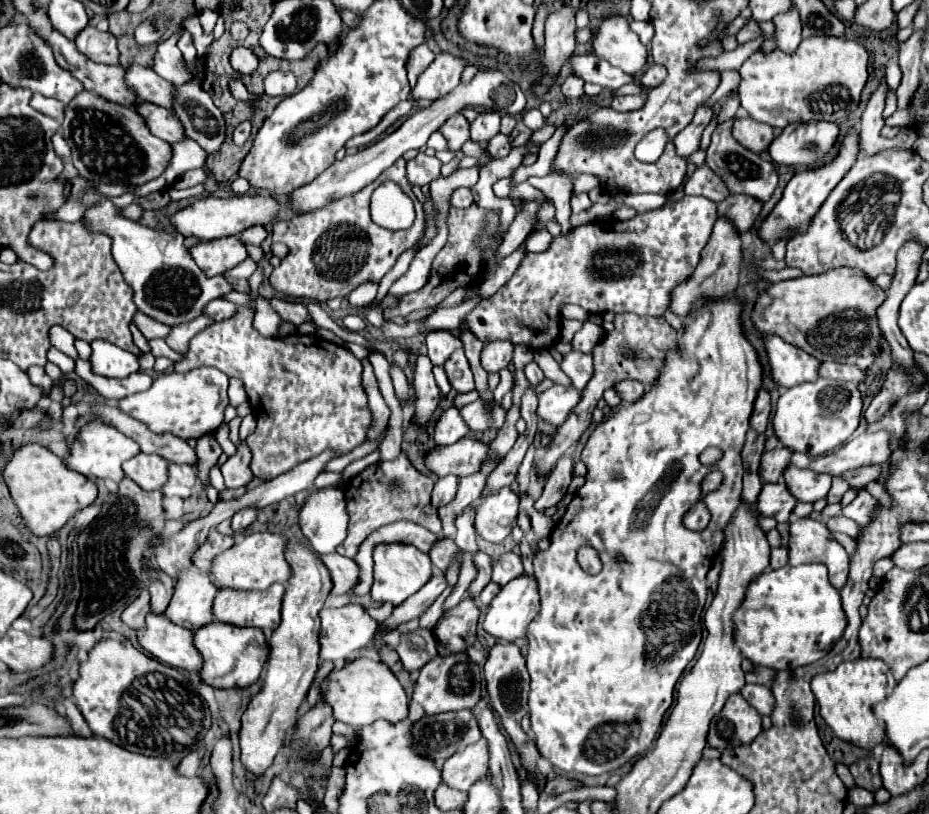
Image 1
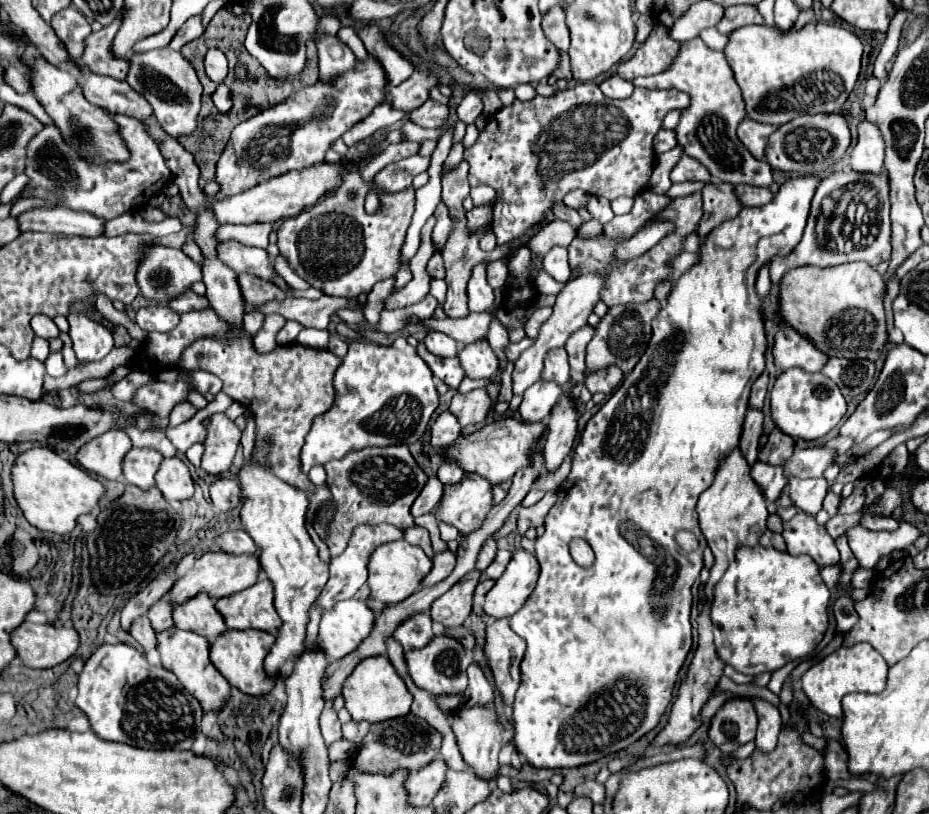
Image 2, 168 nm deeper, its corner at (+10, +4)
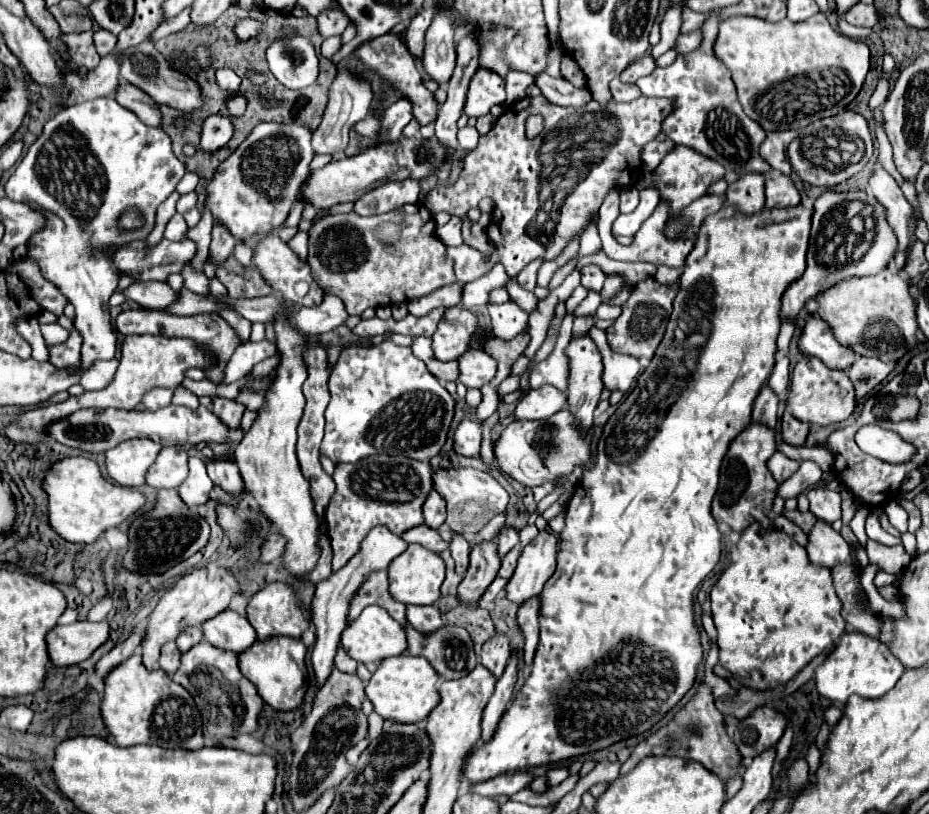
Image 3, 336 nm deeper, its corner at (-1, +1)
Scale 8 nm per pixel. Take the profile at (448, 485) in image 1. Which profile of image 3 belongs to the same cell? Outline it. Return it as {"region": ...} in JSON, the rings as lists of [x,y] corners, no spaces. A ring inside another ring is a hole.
{"region":[[[431,491],[427,501],[423,503],[423,517],[425,517],[425,525],[429,525],[433,529],[443,525],[443,521],[445,521],[445,499],[441,499],[441,495],[437,495],[437,491]]]}

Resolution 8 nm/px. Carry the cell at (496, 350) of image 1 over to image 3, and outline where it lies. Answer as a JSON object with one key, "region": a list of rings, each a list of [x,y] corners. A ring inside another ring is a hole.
{"region":[[[469,349],[459,359],[459,383],[465,387],[481,389],[497,373],[497,361],[483,349]]]}

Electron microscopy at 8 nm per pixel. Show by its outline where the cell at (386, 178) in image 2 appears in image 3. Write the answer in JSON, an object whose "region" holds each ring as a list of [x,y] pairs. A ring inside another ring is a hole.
{"region":[[[417,179],[381,183],[355,201],[355,211],[359,215],[389,213],[405,203],[415,203],[419,197],[419,191],[421,191],[421,181]]]}

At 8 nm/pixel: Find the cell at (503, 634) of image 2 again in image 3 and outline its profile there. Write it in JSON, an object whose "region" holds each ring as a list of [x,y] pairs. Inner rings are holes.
{"region":[[[533,597],[525,601],[517,611],[517,625],[523,633],[525,645],[523,645],[523,661],[525,667],[531,665],[537,643],[539,643],[539,623],[537,623],[537,611],[539,611],[539,597]]]}

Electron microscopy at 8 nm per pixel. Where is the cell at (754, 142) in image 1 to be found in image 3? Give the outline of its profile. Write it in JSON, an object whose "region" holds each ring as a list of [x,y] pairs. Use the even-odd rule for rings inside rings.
{"region":[[[769,131],[765,141],[761,143],[761,157],[777,169],[781,175],[791,173],[791,165],[787,163],[787,145],[797,137],[797,131]]]}

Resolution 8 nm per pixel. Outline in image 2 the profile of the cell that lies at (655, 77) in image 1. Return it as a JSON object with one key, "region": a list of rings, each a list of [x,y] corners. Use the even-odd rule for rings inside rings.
{"region":[[[654,20],[648,40],[636,50],[636,54],[630,60],[618,64],[618,76],[634,80],[638,76],[650,76],[662,72],[662,68],[666,68],[666,64],[674,60],[676,52],[678,52],[678,42],[670,40],[662,24]]]}

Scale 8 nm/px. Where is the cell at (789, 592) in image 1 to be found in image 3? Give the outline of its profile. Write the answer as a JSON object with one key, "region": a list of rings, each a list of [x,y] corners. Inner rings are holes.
{"region":[[[753,523],[749,525],[739,541],[737,541],[737,559],[733,563],[729,563],[729,567],[723,571],[723,575],[719,577],[719,581],[715,583],[715,587],[711,589],[711,611],[713,611],[713,621],[717,627],[717,645],[719,645],[719,663],[733,673],[735,679],[739,679],[745,687],[749,689],[773,689],[779,685],[785,685],[791,677],[795,677],[811,659],[815,659],[819,653],[823,653],[825,649],[831,649],[835,645],[835,641],[843,635],[845,631],[845,619],[841,615],[841,601],[837,599],[837,593],[833,591],[833,579],[831,579],[831,569],[809,563],[807,553],[801,545],[797,545],[789,535],[779,533],[775,529],[763,529],[761,525]]]}

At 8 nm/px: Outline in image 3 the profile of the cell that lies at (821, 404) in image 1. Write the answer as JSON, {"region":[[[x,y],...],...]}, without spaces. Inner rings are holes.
{"region":[[[803,357],[793,369],[787,407],[793,407],[791,413],[795,419],[801,419],[801,423],[827,427],[849,419],[855,411],[855,391],[845,371],[833,371],[815,357]]]}

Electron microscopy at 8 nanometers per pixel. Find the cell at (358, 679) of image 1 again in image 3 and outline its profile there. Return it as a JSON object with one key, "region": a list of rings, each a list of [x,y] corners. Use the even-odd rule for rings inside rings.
{"region":[[[399,655],[381,661],[369,685],[365,687],[365,695],[373,703],[375,713],[381,715],[383,719],[395,719],[399,723],[419,723],[439,703],[437,685],[435,685],[437,681],[439,675],[433,671],[433,667],[425,657]]]}

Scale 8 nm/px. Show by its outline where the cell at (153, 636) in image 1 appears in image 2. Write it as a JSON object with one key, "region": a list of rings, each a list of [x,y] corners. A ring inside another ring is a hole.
{"region":[[[172,628],[170,632],[158,632],[158,652],[162,666],[178,676],[180,684],[200,702],[204,712],[220,712],[228,704],[232,686],[220,676],[214,664],[210,664],[210,642],[206,638],[178,628]]]}

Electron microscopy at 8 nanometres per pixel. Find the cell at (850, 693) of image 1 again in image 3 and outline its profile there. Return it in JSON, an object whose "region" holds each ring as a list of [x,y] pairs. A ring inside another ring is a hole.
{"region":[[[845,633],[841,635],[837,647],[827,655],[825,663],[815,671],[815,685],[821,697],[829,699],[831,703],[845,705],[849,695],[861,695],[865,699],[877,699],[891,691],[899,677],[903,675],[905,667],[901,661],[889,651],[885,643],[875,637],[863,633]]]}

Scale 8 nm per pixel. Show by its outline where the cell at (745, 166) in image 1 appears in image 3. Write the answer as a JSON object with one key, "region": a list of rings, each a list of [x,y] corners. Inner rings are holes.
{"region":[[[711,15],[703,25],[703,43],[695,51],[677,55],[669,67],[657,67],[651,75],[641,77],[637,85],[647,97],[673,99],[675,111],[663,121],[663,133],[677,145],[687,145],[697,153],[715,159],[727,171],[737,171],[741,175],[757,171],[759,175],[767,175],[771,167],[759,155],[759,143],[765,139],[765,131],[743,113],[733,73],[721,63],[721,59],[717,59],[717,55],[713,55],[717,29],[719,21]]]}

